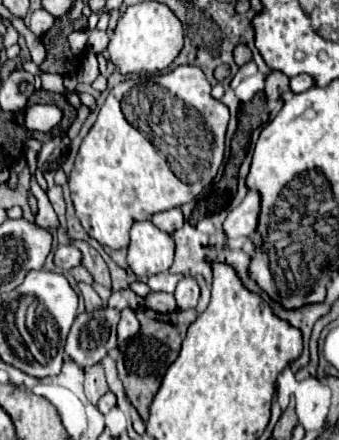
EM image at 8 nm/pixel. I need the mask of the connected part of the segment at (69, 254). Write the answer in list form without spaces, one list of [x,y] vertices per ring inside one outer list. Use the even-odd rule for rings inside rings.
[[[57,245],[53,263],[61,269],[71,269],[75,265],[81,265],[81,253],[73,245]]]

